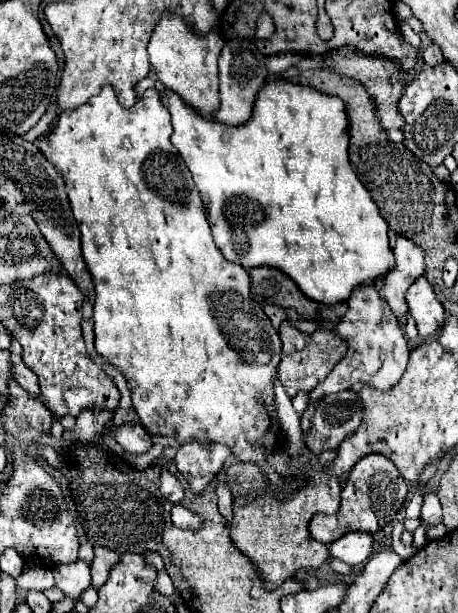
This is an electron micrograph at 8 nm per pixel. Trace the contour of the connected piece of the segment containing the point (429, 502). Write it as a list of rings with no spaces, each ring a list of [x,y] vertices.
[[[434,492],[424,494],[424,504],[422,504],[422,522],[436,526],[442,522],[442,512],[440,512],[440,502]]]

